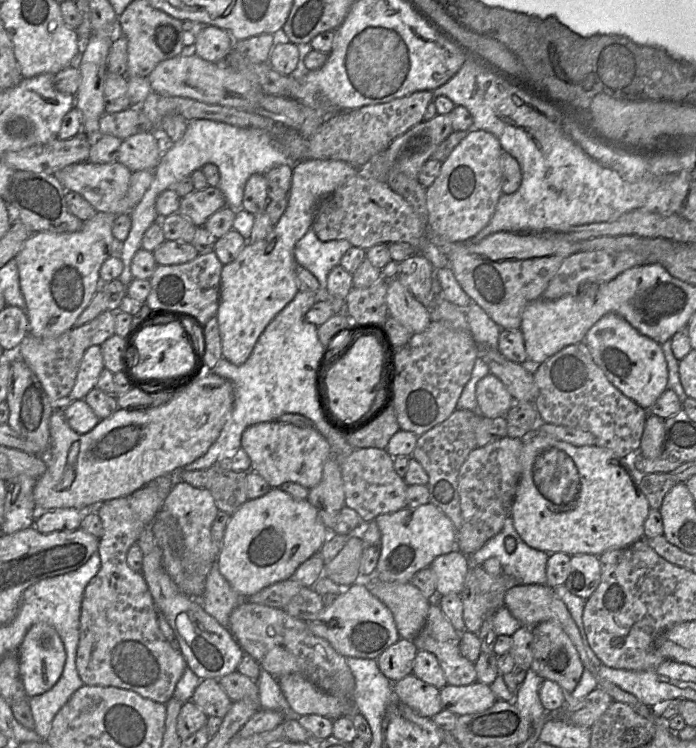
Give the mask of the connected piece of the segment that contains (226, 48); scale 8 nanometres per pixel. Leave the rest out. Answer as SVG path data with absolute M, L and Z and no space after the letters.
M205 25L193 44L195 54L209 62L221 62L233 48L234 39L222 28Z

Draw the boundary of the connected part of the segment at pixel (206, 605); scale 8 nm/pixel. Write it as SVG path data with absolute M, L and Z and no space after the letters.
M216 558L206 579L201 605L209 615L228 628L230 614L242 601L247 600L234 591L221 575Z

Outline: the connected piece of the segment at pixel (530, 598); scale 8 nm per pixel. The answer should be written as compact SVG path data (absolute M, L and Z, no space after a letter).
M547 584L516 585L506 592L505 606L523 627L532 629L544 621L558 622L576 647L585 668L590 666L579 629L552 587Z

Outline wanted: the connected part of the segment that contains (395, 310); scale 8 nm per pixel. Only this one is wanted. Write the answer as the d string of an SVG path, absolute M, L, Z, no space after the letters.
M397 278L388 281L386 304L388 317L395 318L412 334L425 331L432 321L431 310L420 303Z

